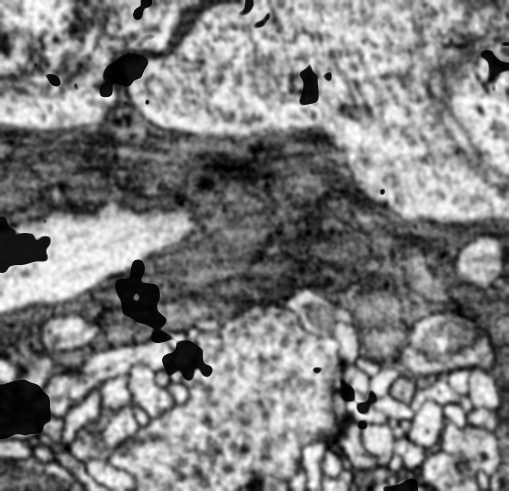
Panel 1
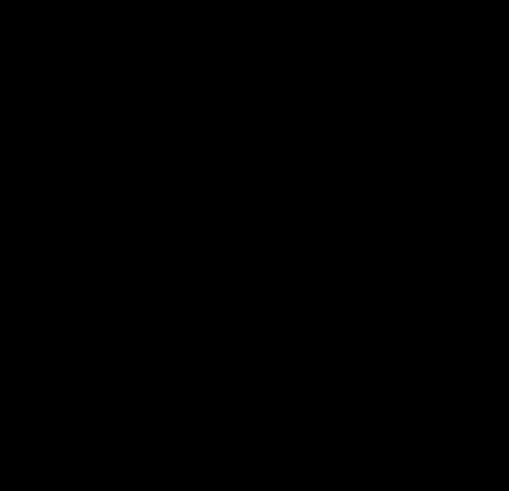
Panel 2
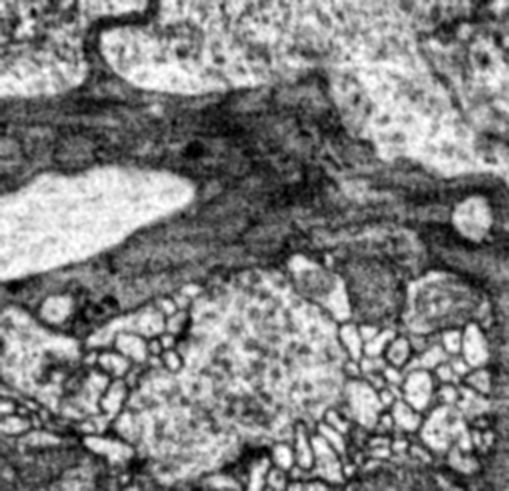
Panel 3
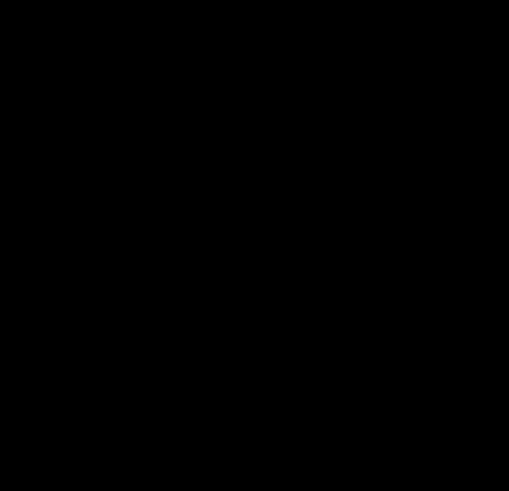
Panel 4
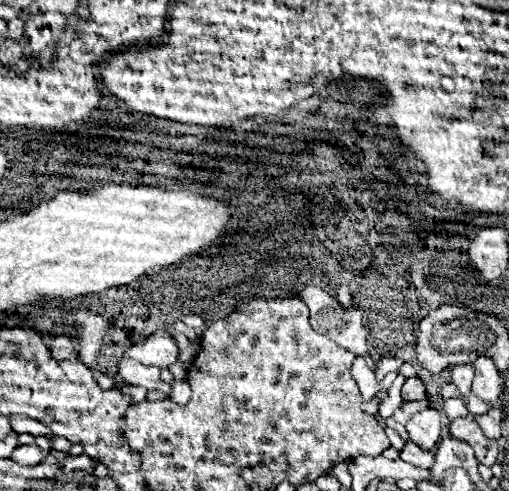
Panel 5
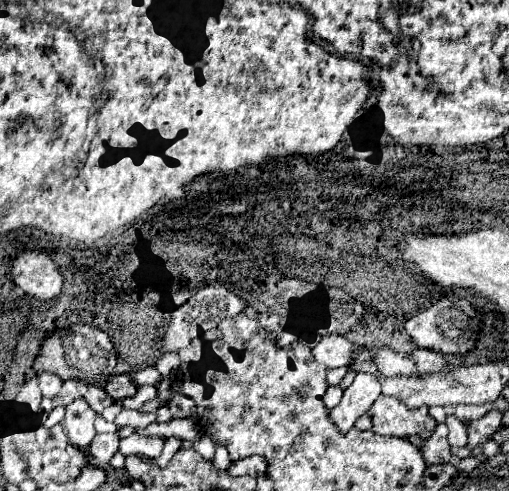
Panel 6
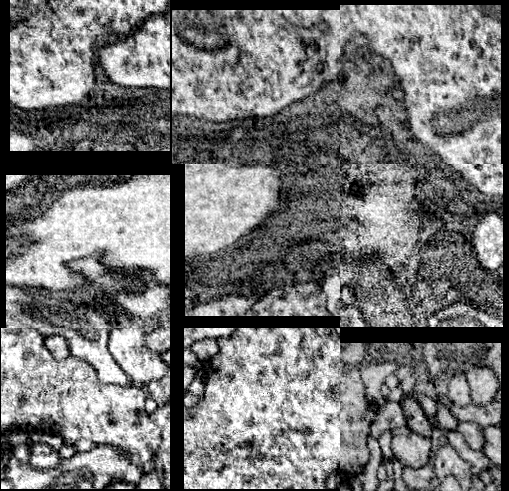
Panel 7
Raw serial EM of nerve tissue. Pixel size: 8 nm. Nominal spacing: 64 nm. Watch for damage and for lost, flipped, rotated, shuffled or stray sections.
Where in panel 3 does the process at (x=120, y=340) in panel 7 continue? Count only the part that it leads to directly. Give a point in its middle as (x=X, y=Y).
(x=134, y=347)

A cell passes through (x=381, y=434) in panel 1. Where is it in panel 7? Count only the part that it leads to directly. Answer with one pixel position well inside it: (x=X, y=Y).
(x=287, y=403)

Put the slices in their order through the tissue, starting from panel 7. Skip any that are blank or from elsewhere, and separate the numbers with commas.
7, 5, 3, 1, 6

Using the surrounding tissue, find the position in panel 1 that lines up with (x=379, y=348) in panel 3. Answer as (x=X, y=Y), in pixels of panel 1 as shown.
(x=388, y=385)

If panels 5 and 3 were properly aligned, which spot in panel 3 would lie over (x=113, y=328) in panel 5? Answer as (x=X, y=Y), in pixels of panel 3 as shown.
(x=103, y=298)

